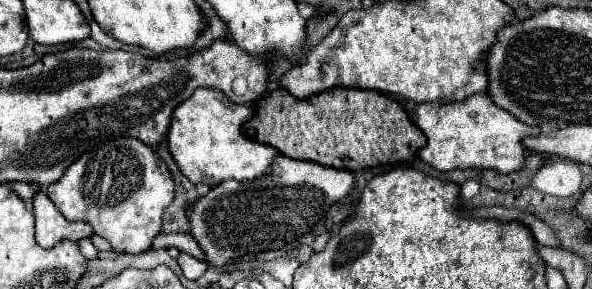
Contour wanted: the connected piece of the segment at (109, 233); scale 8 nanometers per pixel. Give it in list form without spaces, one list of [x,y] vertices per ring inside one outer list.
[[[116,138],[112,142],[102,144],[100,148],[94,148],[90,152],[82,154],[76,162],[72,162],[64,170],[64,174],[58,182],[52,182],[48,186],[46,192],[48,192],[48,198],[54,202],[54,206],[66,220],[88,222],[98,236],[102,236],[104,240],[108,240],[112,244],[114,252],[142,254],[152,246],[154,238],[162,230],[164,210],[174,200],[174,178],[172,178],[168,166],[164,164],[164,160],[160,160],[150,146],[146,146],[144,142],[140,142],[136,138]]]

